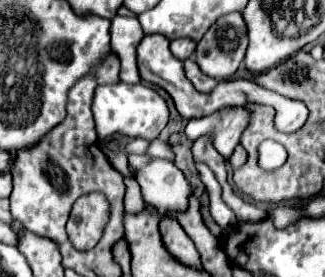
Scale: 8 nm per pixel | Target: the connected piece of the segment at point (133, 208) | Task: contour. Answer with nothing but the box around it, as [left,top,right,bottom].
[125,176,141,212]

